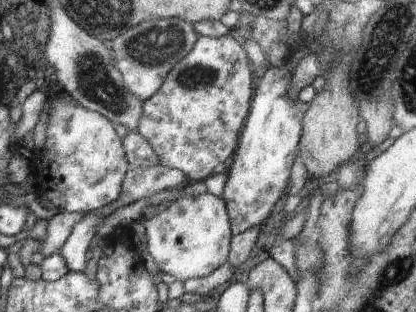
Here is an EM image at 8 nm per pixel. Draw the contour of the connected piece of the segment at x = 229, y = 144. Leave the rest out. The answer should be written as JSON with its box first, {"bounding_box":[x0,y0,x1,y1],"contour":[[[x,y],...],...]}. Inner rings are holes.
{"bounding_box":[138,35,255,182],"contour":[[[200,35],[197,42],[193,45],[191,52],[189,52],[187,56],[184,56],[176,65],[172,66],[172,69],[164,78],[162,85],[145,100],[145,102],[143,102],[143,116],[140,118],[138,124],[139,134],[153,147],[161,165],[181,170],[181,172],[186,174],[188,180],[192,182],[204,181],[209,176],[213,175],[212,170],[217,164],[221,164],[221,162],[223,164],[228,164],[230,162],[231,156],[233,156],[239,140],[240,130],[243,128],[243,123],[247,118],[247,113],[249,112],[254,93],[251,88],[251,82],[253,82],[255,76],[251,73],[249,62],[250,60],[247,58],[247,54],[245,53],[242,44],[230,35],[217,38],[209,38],[208,36]]]}

